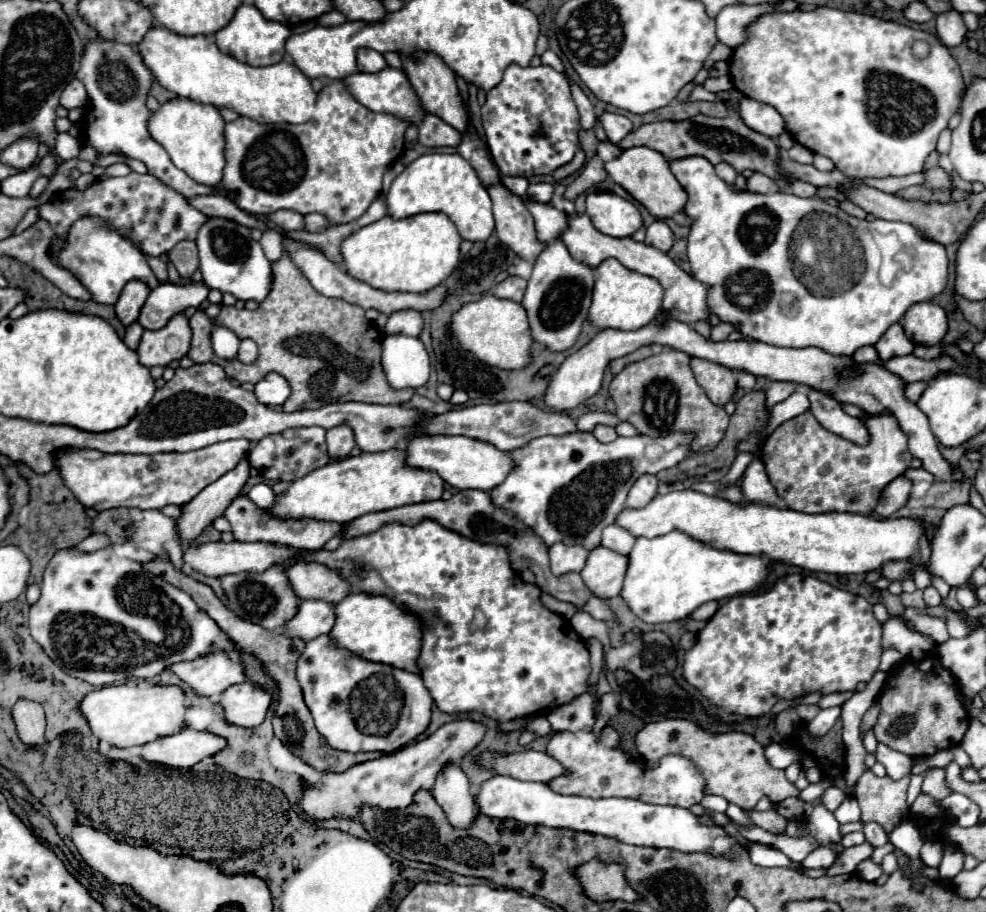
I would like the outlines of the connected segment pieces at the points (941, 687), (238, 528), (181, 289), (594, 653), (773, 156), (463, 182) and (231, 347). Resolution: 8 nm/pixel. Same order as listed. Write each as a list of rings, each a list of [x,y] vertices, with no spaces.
[[[939,658],[905,662],[889,672],[879,706],[881,714],[873,728],[877,742],[911,758],[933,756],[939,750],[955,748],[969,728],[969,712],[959,700],[957,682]]]
[[[237,496],[237,500],[233,500],[233,504],[225,510],[225,518],[231,524],[231,532],[237,542],[273,542],[273,544],[285,544],[285,546],[305,548],[305,550],[317,550],[325,546],[325,542],[331,540],[341,530],[341,524],[321,524],[317,520],[271,518],[261,508],[257,508],[247,496]]]
[[[171,282],[159,284],[155,290],[149,292],[137,322],[145,330],[159,330],[185,308],[189,306],[199,308],[199,304],[207,300],[207,294],[209,294],[209,288],[205,288],[203,282],[181,284],[181,286]]]
[[[589,638],[589,652],[591,652],[591,676],[589,676],[589,686],[593,686],[601,674],[603,668],[603,644],[597,638]]]
[[[697,114],[683,122],[655,122],[645,124],[637,130],[633,130],[623,142],[619,142],[621,148],[635,148],[635,146],[647,146],[651,150],[661,152],[667,160],[681,160],[687,156],[703,156],[713,166],[719,162],[727,162],[735,168],[737,174],[743,174],[743,170],[753,170],[769,176],[779,190],[789,192],[795,178],[787,176],[785,170],[779,166],[781,162],[781,146],[777,140],[763,136],[751,128],[745,126],[739,114],[731,114],[727,118],[709,118],[703,114]]]
[[[425,154],[411,162],[387,192],[387,212],[397,220],[421,212],[443,212],[457,226],[461,238],[469,242],[485,242],[495,230],[491,198],[473,166],[459,154]]]
[[[215,324],[211,328],[209,340],[211,340],[211,348],[213,348],[217,358],[221,358],[221,360],[235,360],[237,358],[237,350],[239,350],[239,342],[241,340],[227,326]]]

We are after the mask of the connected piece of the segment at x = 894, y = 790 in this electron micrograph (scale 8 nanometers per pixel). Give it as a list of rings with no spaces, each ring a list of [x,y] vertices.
[[[867,770],[857,786],[855,786],[855,800],[861,808],[863,822],[877,822],[881,826],[889,826],[893,830],[893,820],[907,814],[907,786],[909,776],[895,782],[889,776],[877,778],[871,770]]]

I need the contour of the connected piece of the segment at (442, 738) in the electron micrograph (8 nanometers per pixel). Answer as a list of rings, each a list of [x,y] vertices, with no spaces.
[[[453,720],[441,726],[435,734],[427,736],[421,742],[413,742],[393,754],[381,756],[377,760],[361,762],[351,766],[345,772],[327,772],[321,782],[303,780],[303,796],[299,798],[299,808],[311,820],[331,820],[345,818],[355,820],[363,814],[365,806],[381,810],[403,810],[413,802],[417,790],[431,790],[439,772],[445,766],[459,762],[467,756],[483,738],[485,728],[479,722],[471,720]]]

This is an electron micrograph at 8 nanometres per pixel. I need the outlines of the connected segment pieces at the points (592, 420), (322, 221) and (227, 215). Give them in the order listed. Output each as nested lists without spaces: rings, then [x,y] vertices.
[[[585,412],[575,420],[575,424],[577,424],[579,432],[593,432],[595,426],[599,426],[599,424],[617,426],[619,420],[615,414],[609,414],[609,412]]]
[[[307,214],[305,216],[305,230],[309,230],[309,232],[323,232],[329,226],[331,226],[331,222],[323,214]]]
[[[211,194],[211,196],[197,196],[193,200],[189,200],[189,204],[193,204],[197,210],[201,210],[205,216],[219,216],[225,220],[233,220],[245,228],[259,228],[261,232],[267,230],[267,224],[263,220],[257,220],[255,216],[243,212],[241,208],[237,208],[237,204],[233,200],[229,200],[223,194]]]

